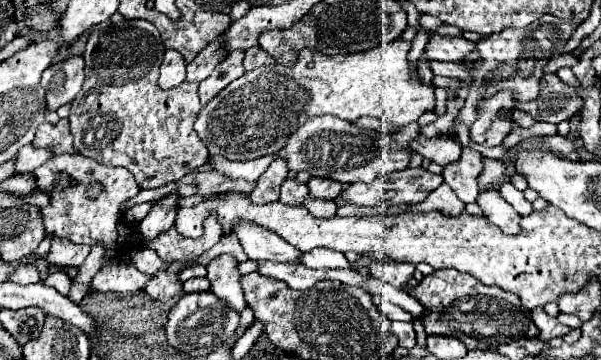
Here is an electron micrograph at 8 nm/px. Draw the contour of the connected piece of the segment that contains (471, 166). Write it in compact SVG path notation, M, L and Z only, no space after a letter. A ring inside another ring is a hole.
M463 121L455 123L455 131L457 137L461 141L461 159L449 163L443 167L443 179L451 185L451 189L455 191L455 195L461 201L475 201L479 195L477 189L477 181L471 177L479 177L483 171L483 157L479 153L475 153L469 147L469 127Z

